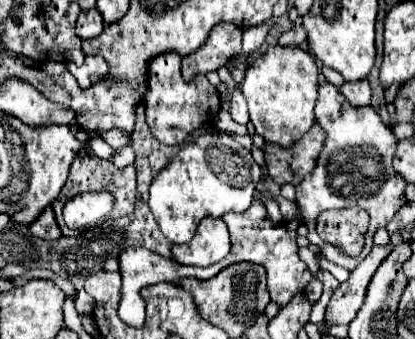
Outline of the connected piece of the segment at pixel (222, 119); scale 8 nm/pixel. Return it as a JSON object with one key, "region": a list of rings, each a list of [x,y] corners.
{"region":[[[221,110],[217,113],[217,118],[215,118],[215,126],[219,130],[225,130],[230,132],[235,132],[239,135],[245,135],[248,133],[246,126],[238,124],[235,122],[228,111]]]}

